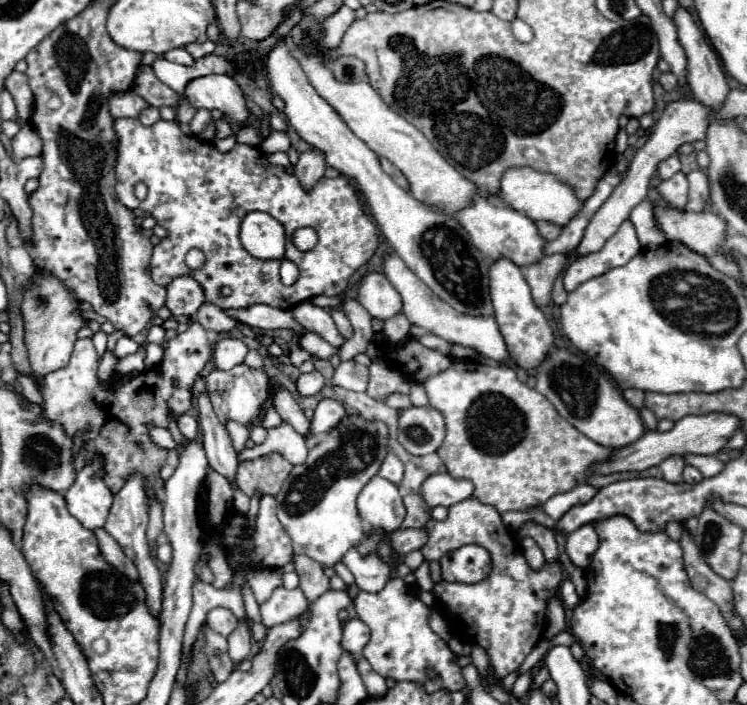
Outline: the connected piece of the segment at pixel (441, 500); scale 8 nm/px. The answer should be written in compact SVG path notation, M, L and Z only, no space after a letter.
M437 473L437 475L427 477L419 493L423 493L423 499L431 507L437 507L437 505L451 507L471 497L473 489L475 489L473 483L467 479L453 479L449 473Z

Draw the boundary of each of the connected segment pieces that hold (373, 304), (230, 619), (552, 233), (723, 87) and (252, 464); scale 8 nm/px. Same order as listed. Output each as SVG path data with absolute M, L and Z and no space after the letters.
M371 271L359 283L357 293L359 303L371 313L371 317L387 321L395 313L401 311L401 297L395 287L383 277L383 273Z
M217 607L217 609L211 609L211 611L207 613L207 625L209 625L213 631L217 631L219 635L227 637L227 635L235 629L237 617L235 617L229 609Z
M535 221L535 225L537 225L537 229L539 229L539 235L543 237L543 239L555 239L555 237L559 237L559 233L561 233L561 225L555 225L555 223L547 223L547 221Z
M677 7L675 15L673 15L673 21L677 25L679 45L685 49L685 55L687 55L687 87L689 87L693 99L701 101L703 105L707 105L711 109L719 109L719 105L725 101L725 97L729 93L729 85L727 85L725 73L719 65L717 53L711 49L705 35L701 33L701 29L697 27L697 23L693 21L691 13L685 7Z
M269 453L253 461L243 461L239 465L237 481L239 487L251 497L251 495L271 495L275 497L291 473L293 465L283 459L279 453Z

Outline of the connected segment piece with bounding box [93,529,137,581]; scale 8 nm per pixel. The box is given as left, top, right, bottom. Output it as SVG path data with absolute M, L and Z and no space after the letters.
M95 529L93 531L97 541L99 541L99 549L103 553L103 557L115 565L115 569L119 569L123 575L131 577L133 581L137 581L137 569L135 569L135 563L123 553L123 549L119 549L117 541L105 531L105 529Z

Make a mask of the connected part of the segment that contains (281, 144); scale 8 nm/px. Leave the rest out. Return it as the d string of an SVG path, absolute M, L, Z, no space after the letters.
M273 131L259 147L263 153L271 155L271 153L277 153L277 151L287 151L289 149L289 137L285 133L277 133Z

